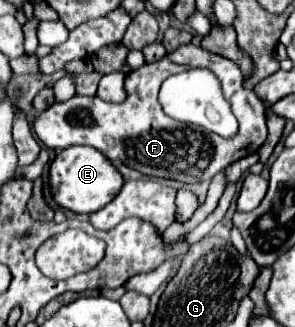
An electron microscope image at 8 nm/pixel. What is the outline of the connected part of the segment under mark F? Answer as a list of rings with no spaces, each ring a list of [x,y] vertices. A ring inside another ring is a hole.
[[[188,43],[156,63],[146,63],[144,67],[130,71],[124,83],[127,97],[122,103],[106,103],[98,97],[74,95],[64,103],[54,103],[42,115],[38,115],[34,121],[34,129],[38,139],[48,149],[60,151],[72,145],[90,145],[104,153],[108,159],[120,159],[122,163],[142,171],[144,175],[176,179],[182,183],[208,181],[234,161],[256,153],[262,145],[264,103],[256,97],[254,91],[246,91],[242,81],[242,71],[232,59],[226,59],[222,55],[204,51],[202,47]],[[192,67],[208,67],[210,71],[216,71],[216,77],[222,81],[224,95],[234,107],[236,119],[240,121],[240,131],[236,137],[224,139],[202,127],[174,121],[162,111],[158,103],[158,91],[162,81],[170,75],[188,71]]]

